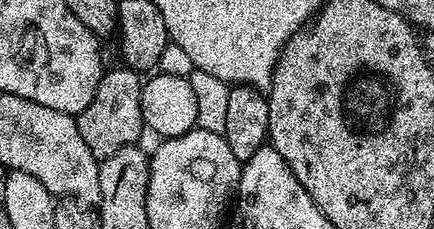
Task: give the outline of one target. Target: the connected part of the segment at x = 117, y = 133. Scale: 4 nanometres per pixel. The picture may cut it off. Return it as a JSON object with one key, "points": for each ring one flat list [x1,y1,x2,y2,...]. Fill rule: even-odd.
{"points":[[118,65,114,71,106,70,99,81,99,89,95,91,93,103,75,117,79,137,87,141,87,149,91,149,98,160,106,159,111,153,138,142,137,138,145,127,143,113,140,111,142,84,142,76,124,65]]}

